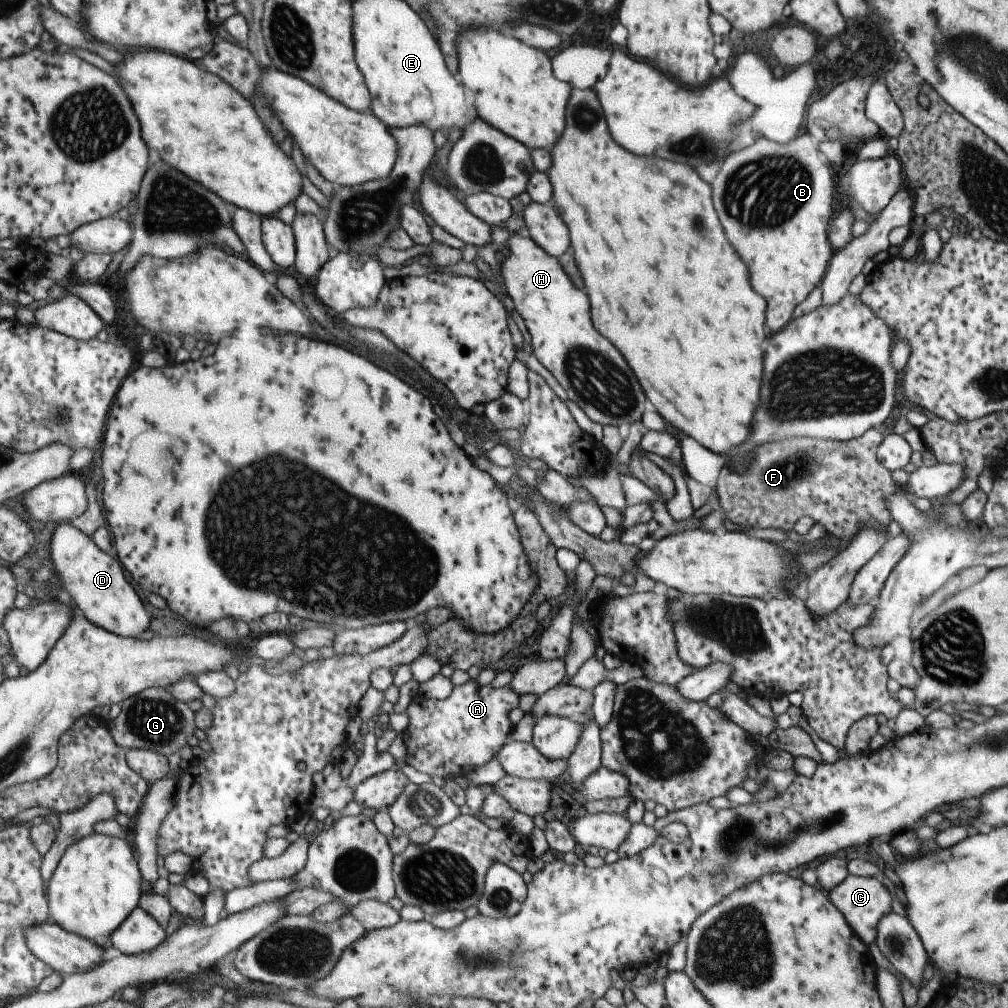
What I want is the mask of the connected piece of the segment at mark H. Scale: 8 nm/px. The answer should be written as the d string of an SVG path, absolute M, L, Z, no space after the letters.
M513 233L503 244L509 254L503 256L496 270L497 275L505 286L505 297L510 308L513 308L523 320L531 338L531 351L537 361L555 378L567 398L574 402L589 420L601 424L602 427L614 428L621 424L637 423L645 410L645 396L633 372L625 364L623 356L591 326L587 296L571 284L557 258L545 254L529 237Z

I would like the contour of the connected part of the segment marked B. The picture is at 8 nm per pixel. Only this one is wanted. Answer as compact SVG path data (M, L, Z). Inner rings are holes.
M808 133L787 144L758 137L745 150L729 154L709 184L725 236L745 258L751 288L766 302L764 323L771 332L779 332L792 319L793 308L825 274L833 251L826 233L833 215L833 180L815 135Z

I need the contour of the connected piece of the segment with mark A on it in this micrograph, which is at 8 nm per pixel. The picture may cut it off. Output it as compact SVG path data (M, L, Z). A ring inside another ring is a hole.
M468 679L461 685L452 686L445 700L423 697L418 691L405 708L408 718L403 732L405 756L395 760L395 768L410 766L429 776L443 780L465 777L468 772L481 768L509 737L513 725L507 714L517 707L518 694L509 684L493 688L491 684L480 686Z

